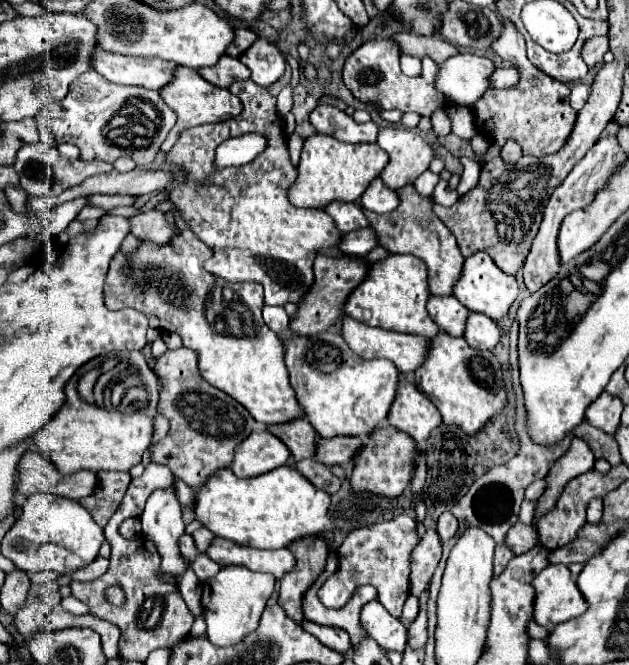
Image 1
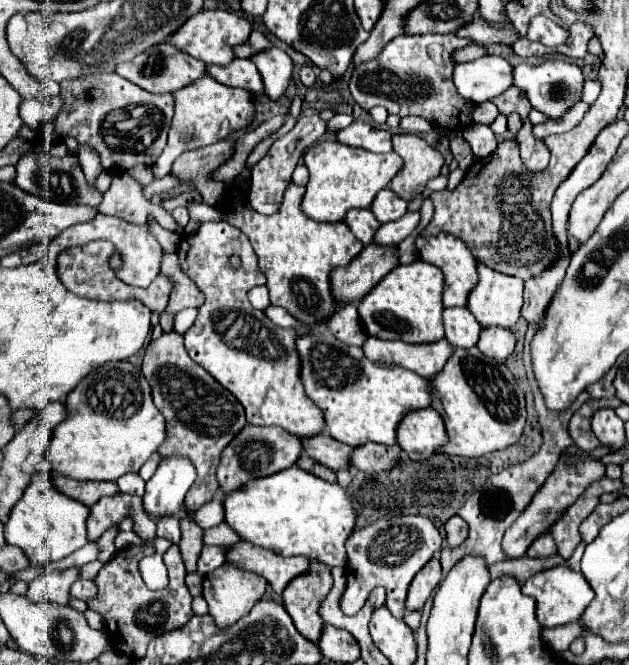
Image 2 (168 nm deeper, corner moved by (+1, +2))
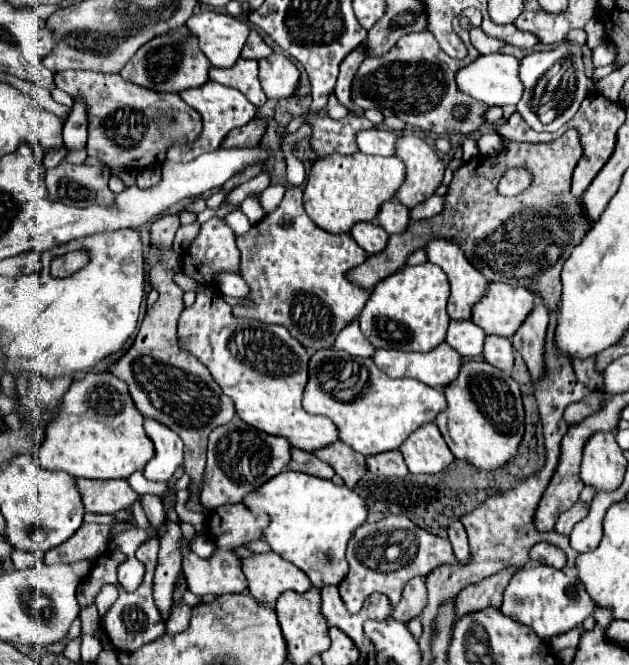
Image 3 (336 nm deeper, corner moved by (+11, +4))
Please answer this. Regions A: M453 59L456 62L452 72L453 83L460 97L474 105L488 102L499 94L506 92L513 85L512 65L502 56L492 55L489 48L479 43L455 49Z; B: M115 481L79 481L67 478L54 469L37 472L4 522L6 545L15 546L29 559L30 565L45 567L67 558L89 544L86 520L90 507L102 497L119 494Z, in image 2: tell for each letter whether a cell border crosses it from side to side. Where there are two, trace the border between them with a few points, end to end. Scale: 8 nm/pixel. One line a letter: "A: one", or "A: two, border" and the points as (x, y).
A: two, border (489, 52), (472, 60), (456, 63)
B: two, border (50, 472), (50, 480), (59, 491), (81, 501), (89, 507)

